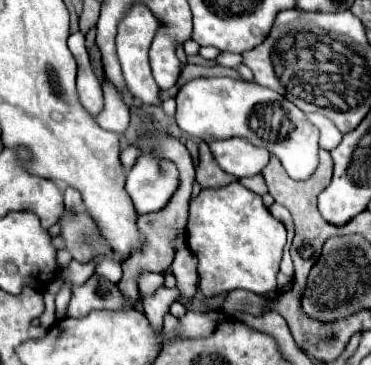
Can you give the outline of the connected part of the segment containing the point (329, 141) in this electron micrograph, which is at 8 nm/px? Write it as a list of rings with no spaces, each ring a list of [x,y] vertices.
[[[309,114],[309,120],[321,130],[319,144],[321,144],[323,150],[333,150],[341,142],[343,134],[339,132],[339,128],[327,116],[323,116],[323,114]]]

